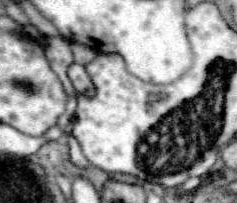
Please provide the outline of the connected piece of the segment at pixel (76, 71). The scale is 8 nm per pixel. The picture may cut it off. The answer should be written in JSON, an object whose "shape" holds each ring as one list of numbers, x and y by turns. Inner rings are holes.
{"shape":[[72,64,68,68,68,78,72,80,72,84,76,88,76,94,94,94,94,86,92,86,90,76,88,76,88,72,86,72,84,66]]}

